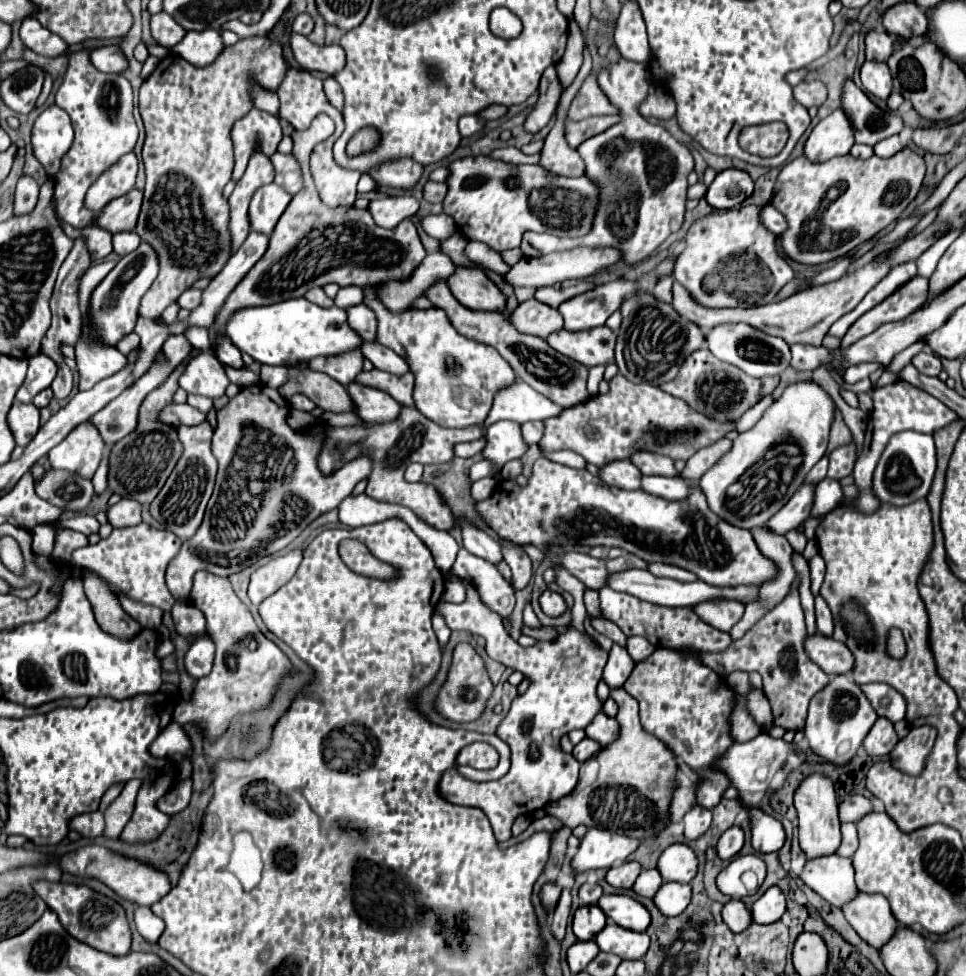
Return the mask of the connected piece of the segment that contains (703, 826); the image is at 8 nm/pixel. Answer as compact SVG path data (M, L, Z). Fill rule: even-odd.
M694 804L694 806L686 812L686 816L682 818L684 836L686 836L688 840L694 840L694 838L702 836L702 834L708 830L710 822L712 822L712 810L708 810L708 808L700 806L700 804Z

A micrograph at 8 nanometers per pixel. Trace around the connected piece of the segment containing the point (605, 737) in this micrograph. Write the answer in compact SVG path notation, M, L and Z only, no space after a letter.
M602 712L584 730L586 730L586 736L592 738L592 740L596 740L596 742L600 742L602 748L606 748L618 736L618 724L616 724L616 720L614 718L608 718Z

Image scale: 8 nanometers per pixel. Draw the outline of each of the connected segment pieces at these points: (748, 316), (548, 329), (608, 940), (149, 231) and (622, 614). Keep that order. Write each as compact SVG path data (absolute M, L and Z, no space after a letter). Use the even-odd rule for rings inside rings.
M930 224L924 232L920 232L918 236L914 236L912 240L904 242L902 246L898 246L886 262L878 262L878 264L866 264L862 270L858 270L856 274L852 276L846 276L846 278L840 278L836 282L830 282L830 284L824 284L824 286L816 286L816 288L808 288L808 290L802 290L802 292L796 292L792 294L790 298L786 300L780 300L780 302L770 302L770 304L764 304L764 306L752 306L752 308L720 308L720 310L710 310L710 308L704 308L704 306L698 306L690 294L686 294L684 286L680 286L678 282L674 282L672 286L672 294L674 294L674 308L678 310L678 314L682 314L684 318L688 318L690 322L702 326L704 332L710 332L712 328L716 326L722 326L722 324L736 324L736 322L744 322L744 324L750 324L758 330L764 330L766 334L772 334L772 336L780 336L784 338L788 344L794 344L794 342L804 342L804 344L810 344L810 346L820 346L822 344L822 338L826 336L828 328L832 322L836 322L842 314L850 312L862 298L864 294L876 286L876 282L882 280L884 274L888 274L890 266L896 266L896 264L902 264L902 262L908 262L908 260L916 260L922 252L926 252L932 244L934 244L934 238L930 238L930 234L934 234L934 224Z
M536 298L520 302L514 312L508 310L500 312L516 330L524 334L532 334L538 338L548 338L552 332L562 330L562 316L556 308L550 308Z
M608 922L602 932L596 936L596 944L602 952L616 954L624 960L638 960L650 948L650 936L646 932L626 930L614 922Z
M250 36L250 38L240 38L234 46L224 46L224 50L218 54L218 58L206 66L206 68L198 68L198 66L192 66L190 62L186 62L184 58L176 56L176 54L168 54L166 58L162 58L156 66L156 70L150 74L150 78L142 84L142 88L139 90L139 112L142 116L142 122L144 122L144 130L146 130L146 140L144 140L144 146L142 146L142 162L144 162L144 168L146 168L146 188L144 188L144 204L142 204L142 212L140 212L140 218L138 218L138 226L136 226L136 234L150 242L154 246L154 250L158 250L158 256L160 256L160 272L158 272L158 278L154 280L154 284L150 286L150 290L142 296L142 302L140 302L140 316L144 318L158 318L164 308L172 302L178 300L178 296L190 286L190 282L194 282L194 278L200 278L200 276L216 276L218 270L222 270L224 262L230 258L230 234L226 232L226 222L228 222L228 202L224 200L222 196L222 188L230 182L230 176L232 176L232 166L234 166L234 156L232 156L232 138L230 138L230 130L234 126L236 120L240 120L244 114L248 114L252 110L252 102L250 102L250 96L248 96L248 84L250 80L256 80L260 86L264 88L270 88L270 90L276 90L278 88L278 82L282 82L282 72L286 70L286 64L284 64L284 56L282 56L282 46L280 44L274 44L270 42L268 38L264 36Z
M610 588L600 590L600 606L602 606L604 618L612 620L626 636L642 636L654 646L666 646L666 648L674 648L674 650L690 646L690 648L696 648L702 652L722 652L734 642L728 632L708 626L690 608L656 606L656 604L640 600L632 594L616 592Z

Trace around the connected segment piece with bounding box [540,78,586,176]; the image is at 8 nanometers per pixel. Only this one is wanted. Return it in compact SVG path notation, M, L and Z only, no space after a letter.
M576 78L562 92L562 98L560 98L558 108L556 108L556 124L550 130L548 138L546 138L542 160L540 160L540 166L544 166L546 170L550 170L550 172L554 172L558 176L584 176L586 174L584 160L580 158L580 154L574 148L568 146L568 142L564 138L566 112L568 112L568 106L570 106L572 98L580 90L580 86L582 86L582 80Z

